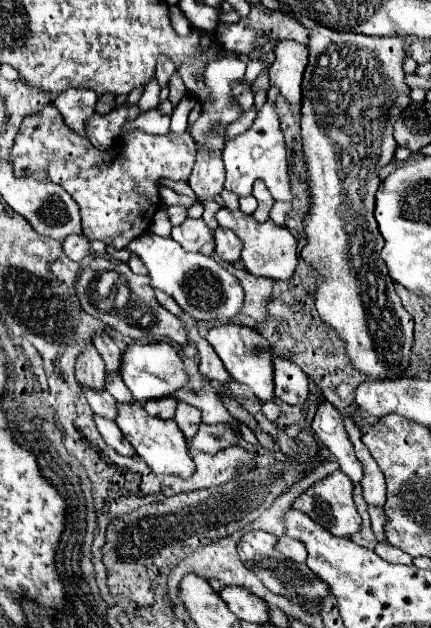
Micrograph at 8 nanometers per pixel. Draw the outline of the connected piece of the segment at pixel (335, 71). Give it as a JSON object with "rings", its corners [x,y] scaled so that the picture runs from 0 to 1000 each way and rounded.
{"rings":[[[717,29],[694,32],[717,48],[717,102],[703,118],[698,172],[703,261],[712,271],[717,334],[703,347],[712,389],[698,398],[698,411],[735,433],[731,490],[745,510],[800,545],[800,564],[814,583],[856,605],[921,605],[935,602],[949,586],[958,554],[958,506],[916,468],[912,446],[903,443],[893,417],[879,408],[889,395],[889,376],[875,366],[865,331],[870,306],[884,290],[879,271],[912,255],[921,239],[912,197],[930,175],[954,162],[949,137],[935,118],[935,99],[944,86],[940,61],[782,51]]]}

